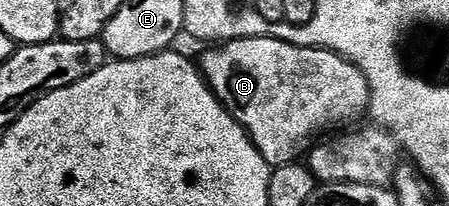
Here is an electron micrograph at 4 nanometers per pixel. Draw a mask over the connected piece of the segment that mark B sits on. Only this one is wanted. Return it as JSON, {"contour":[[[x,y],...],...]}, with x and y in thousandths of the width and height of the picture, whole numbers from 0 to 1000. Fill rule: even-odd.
{"contour":[[[512,189],[503,209],[474,223],[463,238],[448,286],[441,286],[441,320],[463,408],[479,451],[490,505],[506,529],[517,563],[535,592],[535,612],[552,641],[552,660],[561,670],[561,694],[575,723],[575,743],[584,743],[584,762],[597,786],[599,816],[612,820],[635,811],[641,791],[657,791],[670,762],[684,757],[695,728],[699,699],[715,665],[728,660],[733,646],[746,641],[751,626],[773,621],[791,578],[802,578],[822,553],[820,495],[824,490],[824,432],[808,345],[784,306],[764,267],[753,267],[744,248],[719,248],[715,228],[666,228],[653,209],[637,199],[619,199],[617,189]]]}

